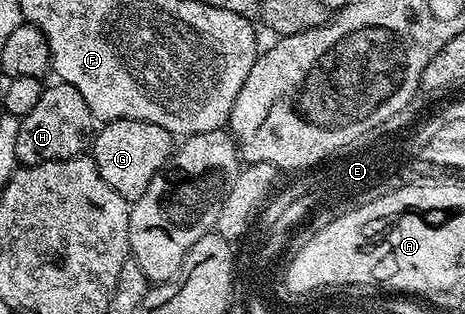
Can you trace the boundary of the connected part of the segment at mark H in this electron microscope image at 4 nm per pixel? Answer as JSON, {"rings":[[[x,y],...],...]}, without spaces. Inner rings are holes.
{"rings":[[[54,82],[51,88],[50,85],[43,87],[40,102],[36,102],[36,107],[19,119],[16,158],[19,165],[25,166],[80,156],[91,147],[95,132],[96,118],[92,110],[88,110],[88,102],[84,102],[80,90],[71,84]]]}

